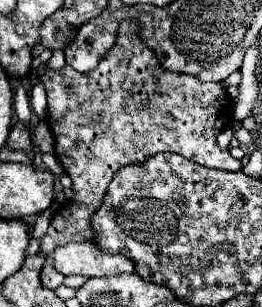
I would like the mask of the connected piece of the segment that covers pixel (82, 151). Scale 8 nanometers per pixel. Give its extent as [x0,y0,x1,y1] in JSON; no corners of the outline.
[31,21,241,289]

